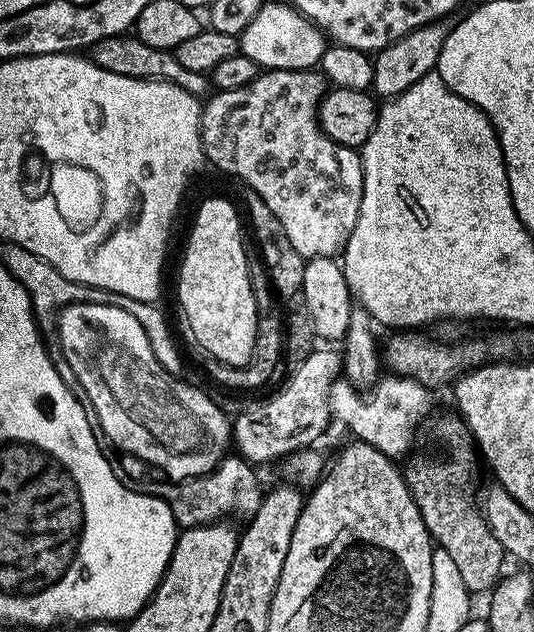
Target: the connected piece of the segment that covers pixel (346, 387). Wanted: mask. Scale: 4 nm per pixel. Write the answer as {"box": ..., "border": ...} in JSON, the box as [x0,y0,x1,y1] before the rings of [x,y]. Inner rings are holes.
{"box":[329,376,431,460],"border":[[[382,376],[364,393],[349,382],[338,380],[329,390],[329,409],[332,417],[336,421],[338,418],[353,433],[354,439],[371,444],[379,448],[379,452],[397,460],[400,459],[400,454],[405,456],[410,453],[418,437],[419,427],[430,417],[429,394],[431,394],[430,387],[410,378]],[[413,437],[415,437],[414,442]]]}

